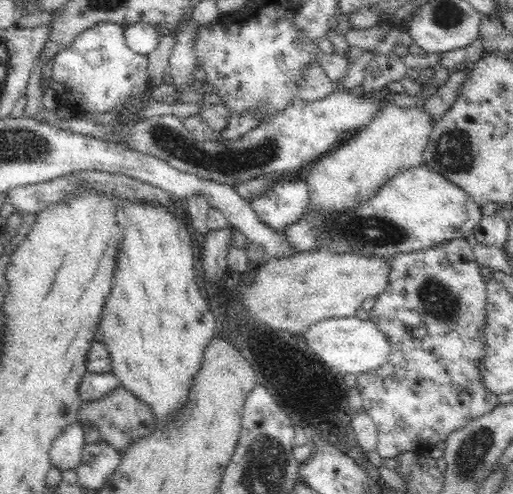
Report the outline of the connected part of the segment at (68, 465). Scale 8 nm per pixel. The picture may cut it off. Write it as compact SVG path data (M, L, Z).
M77 420L67 425L51 444L51 464L62 471L75 469L86 444L83 424Z

